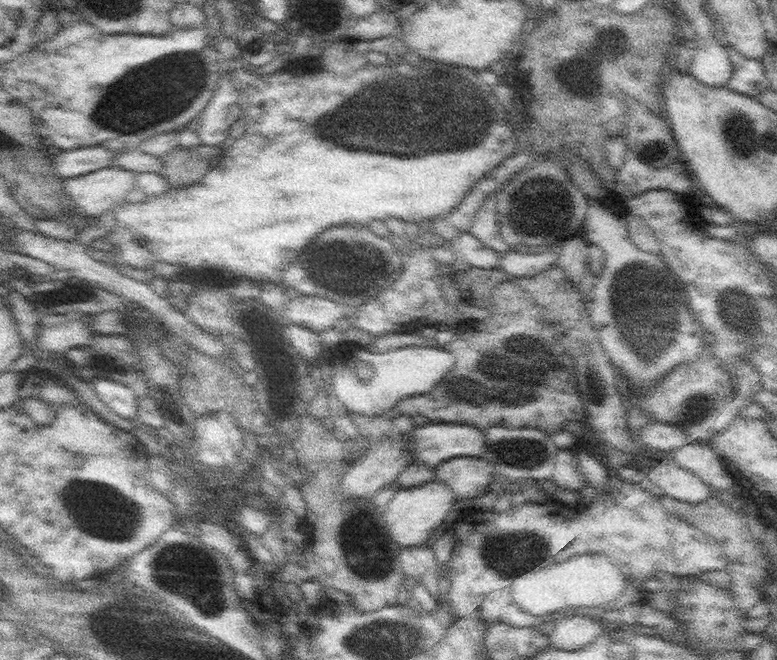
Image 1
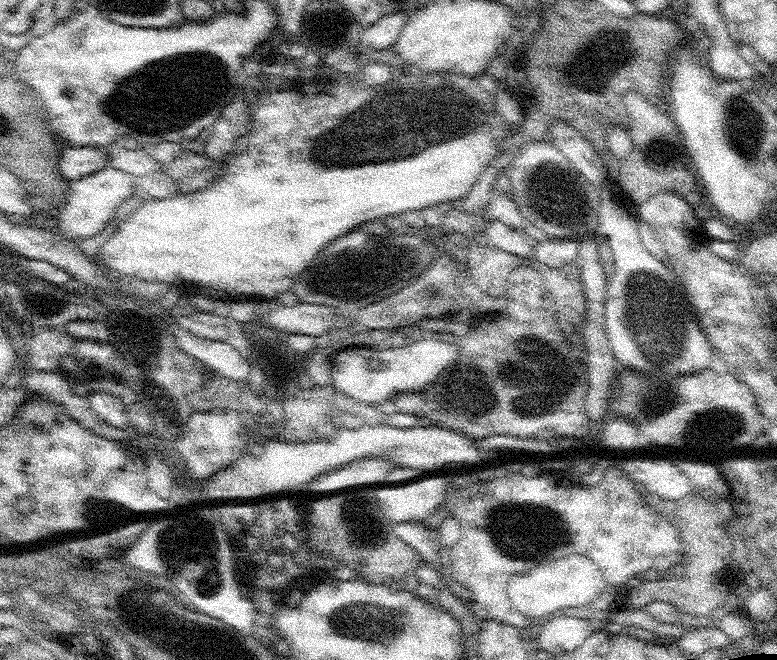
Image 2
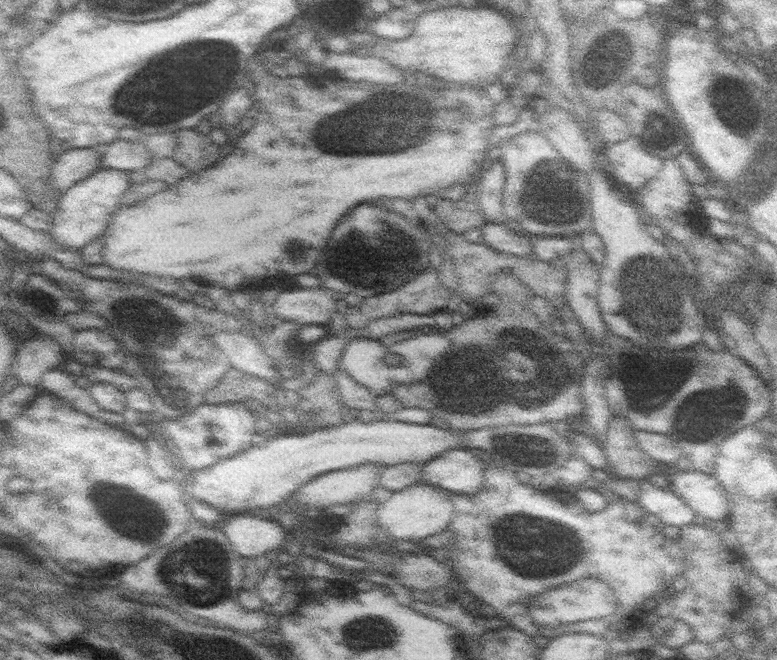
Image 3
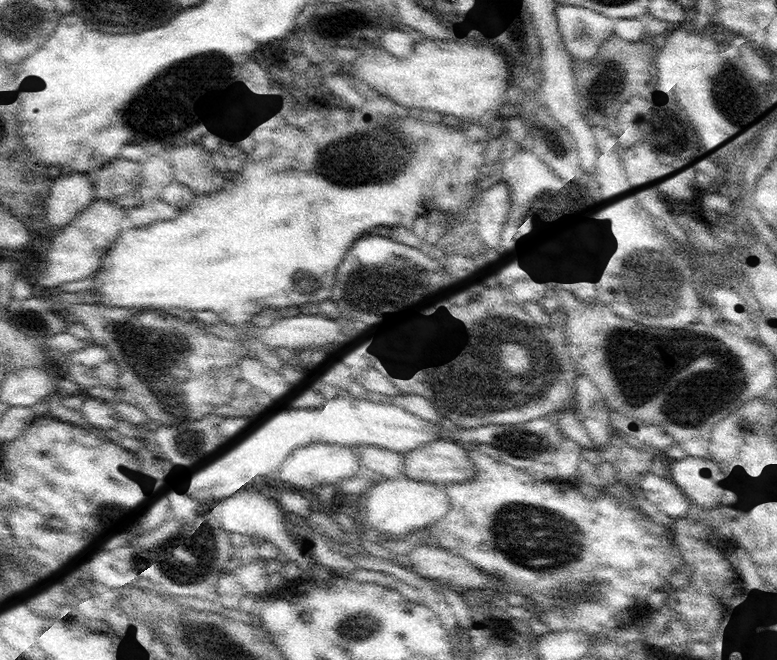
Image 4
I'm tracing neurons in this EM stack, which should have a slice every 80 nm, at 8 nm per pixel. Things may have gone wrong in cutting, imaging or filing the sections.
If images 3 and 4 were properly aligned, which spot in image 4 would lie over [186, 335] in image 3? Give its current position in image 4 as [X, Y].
[192, 354]

